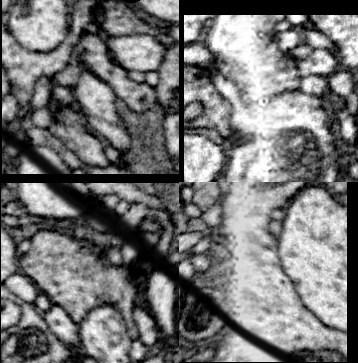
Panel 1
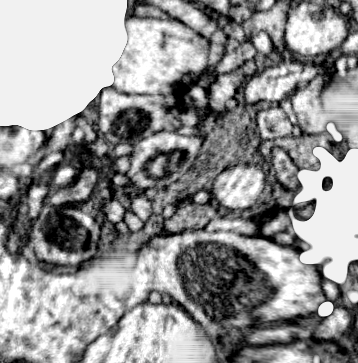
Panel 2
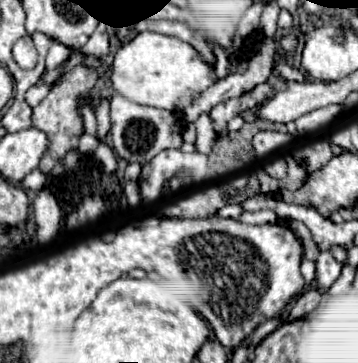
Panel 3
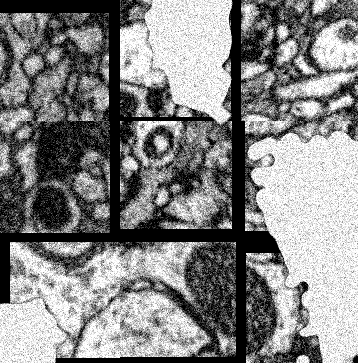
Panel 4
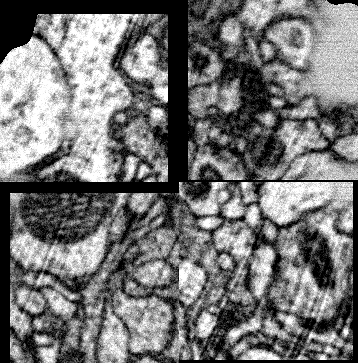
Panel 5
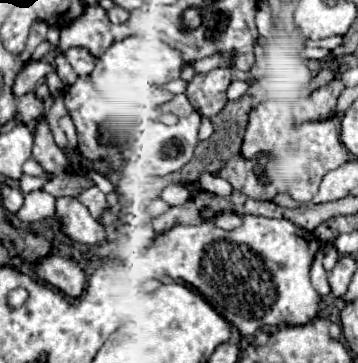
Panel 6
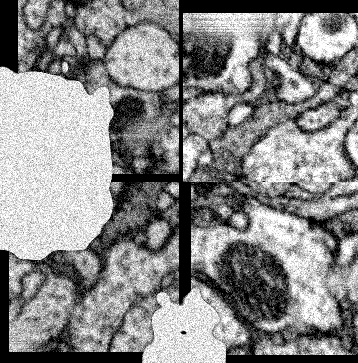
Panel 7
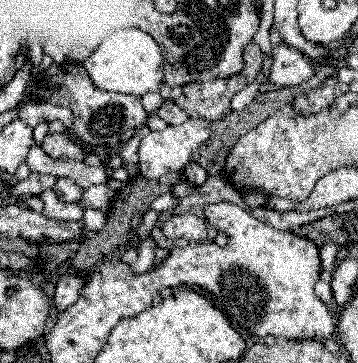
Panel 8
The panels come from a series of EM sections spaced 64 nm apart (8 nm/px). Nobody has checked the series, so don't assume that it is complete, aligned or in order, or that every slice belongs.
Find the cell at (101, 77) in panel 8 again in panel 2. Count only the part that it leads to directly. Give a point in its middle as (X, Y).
(144, 56)

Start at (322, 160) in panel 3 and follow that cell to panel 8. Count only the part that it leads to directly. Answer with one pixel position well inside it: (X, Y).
(288, 154)

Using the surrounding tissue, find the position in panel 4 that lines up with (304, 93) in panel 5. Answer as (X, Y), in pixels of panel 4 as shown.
(49, 104)

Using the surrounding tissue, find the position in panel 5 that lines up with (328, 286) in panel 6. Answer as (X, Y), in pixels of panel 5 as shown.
(26, 285)

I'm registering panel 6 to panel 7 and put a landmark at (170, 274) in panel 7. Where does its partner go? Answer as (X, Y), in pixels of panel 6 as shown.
(156, 280)

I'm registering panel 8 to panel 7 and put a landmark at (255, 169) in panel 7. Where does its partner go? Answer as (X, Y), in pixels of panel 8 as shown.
(250, 157)

